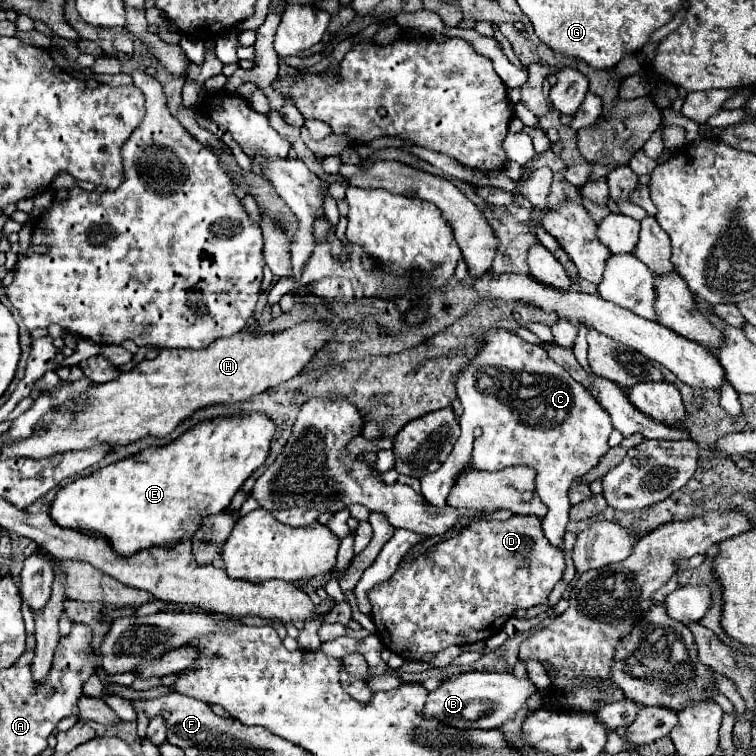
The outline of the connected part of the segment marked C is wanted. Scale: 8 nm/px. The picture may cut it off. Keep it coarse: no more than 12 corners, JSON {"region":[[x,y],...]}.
{"region":[[494,327],[456,377],[472,463],[536,469],[562,549],[610,415],[540,345]]}

